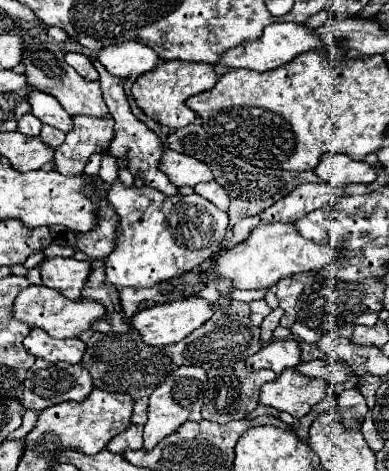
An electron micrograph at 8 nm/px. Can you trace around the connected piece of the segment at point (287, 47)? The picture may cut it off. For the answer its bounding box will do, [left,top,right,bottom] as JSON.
[218,23,322,71]

